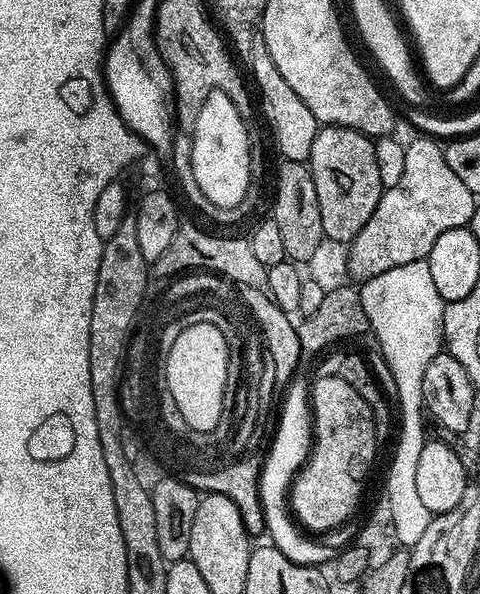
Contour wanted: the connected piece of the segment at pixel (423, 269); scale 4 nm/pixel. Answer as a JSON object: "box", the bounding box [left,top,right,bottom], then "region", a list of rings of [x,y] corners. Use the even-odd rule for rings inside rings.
{"box":[359,259,444,549],"region":[[[426,259],[409,261],[409,265],[397,265],[397,269],[389,269],[377,277],[366,280],[359,291],[361,301],[365,305],[365,317],[369,324],[370,334],[375,334],[379,342],[379,351],[383,354],[383,363],[391,374],[391,383],[395,386],[395,395],[399,398],[397,411],[403,414],[403,424],[398,424],[397,438],[394,440],[395,452],[391,455],[391,464],[387,467],[387,489],[385,495],[389,499],[393,513],[393,526],[396,530],[394,542],[400,548],[411,549],[417,545],[425,529],[428,528],[432,513],[425,509],[421,496],[417,491],[417,461],[421,457],[421,449],[425,442],[423,436],[423,382],[425,369],[429,369],[429,361],[444,350],[443,341],[443,309],[444,301],[441,293],[437,293],[437,285],[433,285],[433,273],[429,273]]]}

